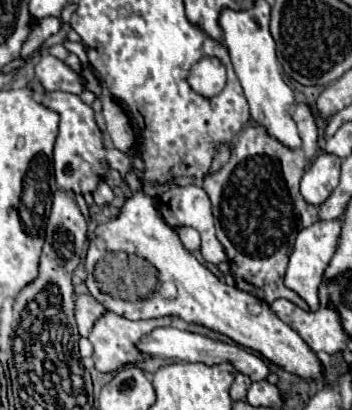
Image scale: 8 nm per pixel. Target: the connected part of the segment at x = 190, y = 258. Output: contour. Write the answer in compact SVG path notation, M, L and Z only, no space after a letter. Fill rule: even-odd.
M127 172L125 182L131 188L131 196L121 208L121 214L105 224L99 224L89 242L85 258L85 284L91 296L107 310L129 320L179 316L187 322L207 326L209 330L221 332L233 342L263 354L269 362L297 374L303 380L321 380L323 366L307 342L291 326L281 322L271 312L269 304L223 284L213 272L199 264L197 258L183 248L175 230L167 226L157 212L155 198L141 192L135 172ZM145 262L151 266L151 278L147 278ZM249 306L261 308L257 314L251 314Z

